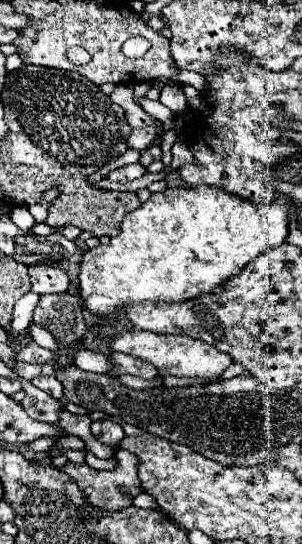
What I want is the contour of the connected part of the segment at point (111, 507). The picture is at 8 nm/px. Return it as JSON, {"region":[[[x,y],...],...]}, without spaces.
{"region":[[[123,448],[117,450],[115,458],[117,458],[115,470],[95,470],[87,464],[73,464],[73,462],[67,462],[65,466],[61,466],[61,470],[77,482],[79,490],[83,490],[87,504],[101,510],[101,512],[117,512],[121,508],[131,506],[134,497],[141,494],[142,491],[139,488],[139,478],[137,478],[137,458]]]}

